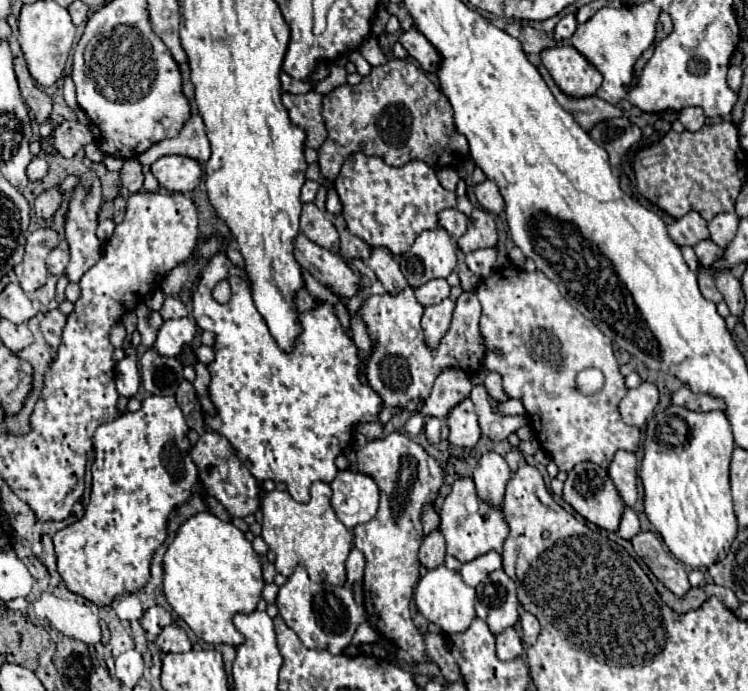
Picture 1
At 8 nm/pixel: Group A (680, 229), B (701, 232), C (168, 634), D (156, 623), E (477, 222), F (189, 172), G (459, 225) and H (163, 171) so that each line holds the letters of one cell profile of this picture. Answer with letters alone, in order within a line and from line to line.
A B
C
D
E
F H
G

